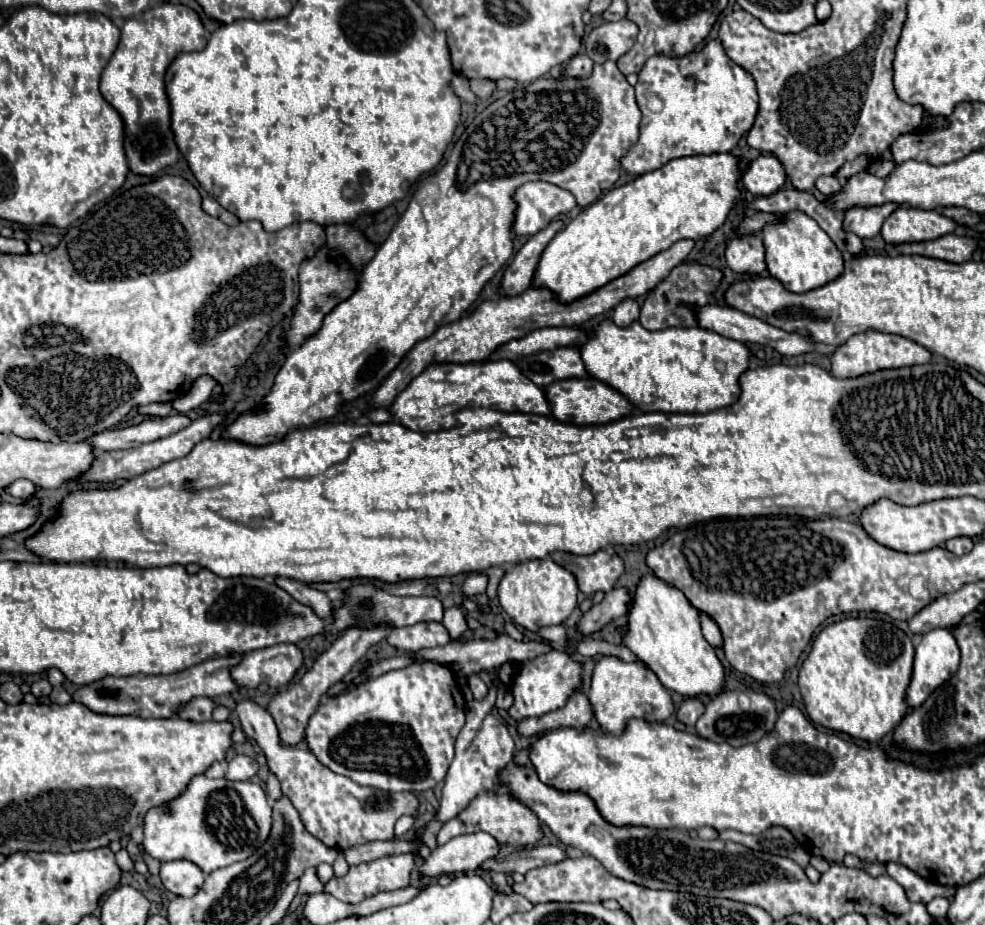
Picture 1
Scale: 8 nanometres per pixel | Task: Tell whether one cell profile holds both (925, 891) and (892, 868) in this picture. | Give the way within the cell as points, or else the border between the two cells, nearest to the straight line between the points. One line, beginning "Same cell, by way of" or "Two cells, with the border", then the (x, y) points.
Same cell, by way of (920, 883), (901, 877)

